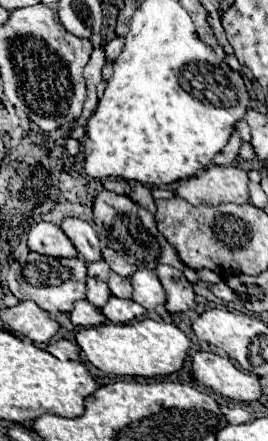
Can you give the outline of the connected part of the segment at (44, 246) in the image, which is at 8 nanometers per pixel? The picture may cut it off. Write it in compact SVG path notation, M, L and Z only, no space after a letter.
M39 222L37 226L33 226L27 238L27 244L29 244L29 250L45 256L55 256L55 258L77 256L73 242L65 236L65 232L59 226L51 222Z

